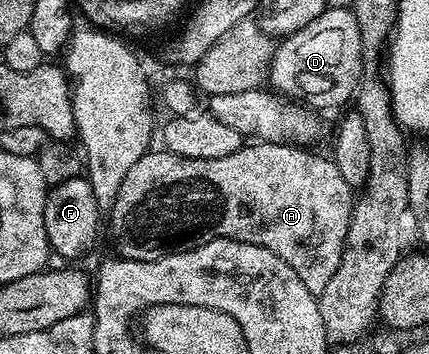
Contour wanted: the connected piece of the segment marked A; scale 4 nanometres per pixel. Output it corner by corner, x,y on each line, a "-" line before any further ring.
256,140
251,144
241,146
238,152
230,152
230,156
218,156
218,160
187,158
186,156
171,154
169,150
163,148
149,149
147,154
140,157
138,164
134,164
134,168
130,168
130,172
126,172
126,178
122,180
122,184
118,188
118,194
110,207
110,213
112,213
112,242
116,245
115,253
122,258
146,262
161,257
161,255
173,248
184,248
189,244
199,243
201,240
233,238
239,242
249,242
250,244
258,244
262,248
270,248
270,252
274,252
279,258
286,260
286,264
290,264
290,268
294,268
294,272
298,272
298,280
302,280
302,284
306,284
309,292
319,296
326,288
326,284
330,284
330,276
334,276
334,272
340,263
341,252
344,250
344,236
348,231
348,224
352,215
353,187
344,179
342,172
338,172
338,168
331,157
324,155
323,158
320,154
312,155
306,150
299,150
302,148
296,144
266,142
263,140

